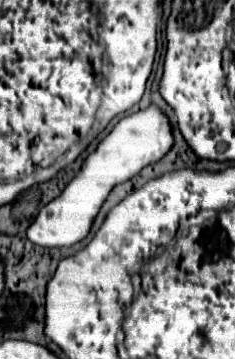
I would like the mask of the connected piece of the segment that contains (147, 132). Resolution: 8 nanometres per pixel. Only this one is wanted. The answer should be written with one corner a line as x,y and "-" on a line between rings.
156,104
124,116
114,126
114,130
98,144
98,148
86,158
82,170
64,188
64,192
40,210
40,214
28,228
28,240
42,248
70,248
82,242
88,236
92,222
100,212
100,206
108,198
110,190
116,184
136,176
144,166
158,162
172,146
174,134
170,120

